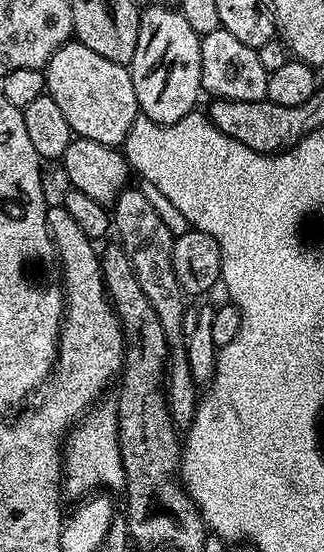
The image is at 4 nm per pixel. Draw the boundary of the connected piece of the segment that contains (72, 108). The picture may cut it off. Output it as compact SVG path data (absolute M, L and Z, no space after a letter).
M72 38L49 58L45 75L46 95L57 102L78 139L101 142L110 148L122 145L133 122L141 115L128 65L109 62L109 58L101 58L101 54Z

